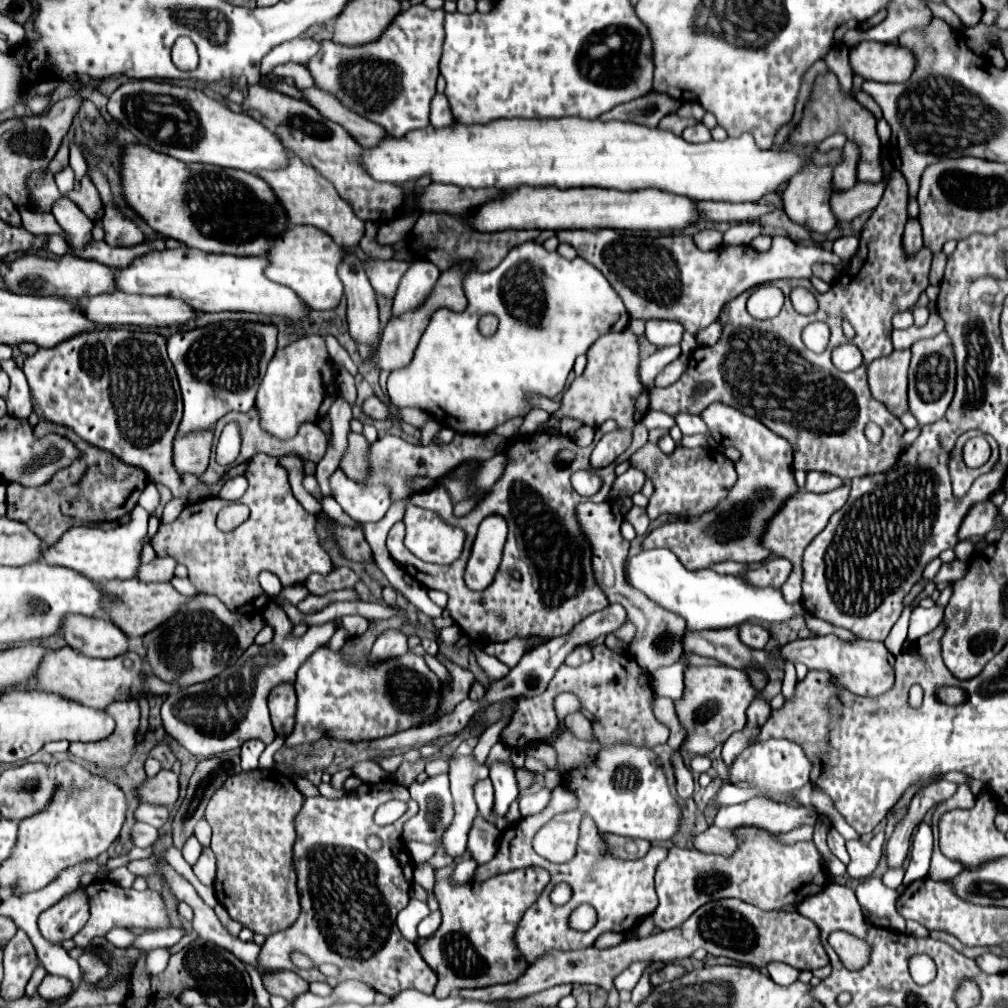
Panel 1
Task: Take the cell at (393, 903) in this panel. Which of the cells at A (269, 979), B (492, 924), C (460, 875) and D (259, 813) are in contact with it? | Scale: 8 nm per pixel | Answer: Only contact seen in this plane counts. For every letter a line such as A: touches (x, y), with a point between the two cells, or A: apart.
A: touches (289, 970)
B: touches (427, 964)
C: apart
D: touches (295, 874)

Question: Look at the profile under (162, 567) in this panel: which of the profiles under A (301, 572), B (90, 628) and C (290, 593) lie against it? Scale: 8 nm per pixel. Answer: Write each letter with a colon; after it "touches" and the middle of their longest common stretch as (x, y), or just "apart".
A: touches (171, 556)
B: apart
C: apart

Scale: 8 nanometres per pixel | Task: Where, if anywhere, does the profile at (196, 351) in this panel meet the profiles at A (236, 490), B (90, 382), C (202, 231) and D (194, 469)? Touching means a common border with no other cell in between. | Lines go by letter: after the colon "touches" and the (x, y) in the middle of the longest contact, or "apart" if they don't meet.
A: apart
B: touches (178, 385)
C: apart
D: touches (194, 432)

